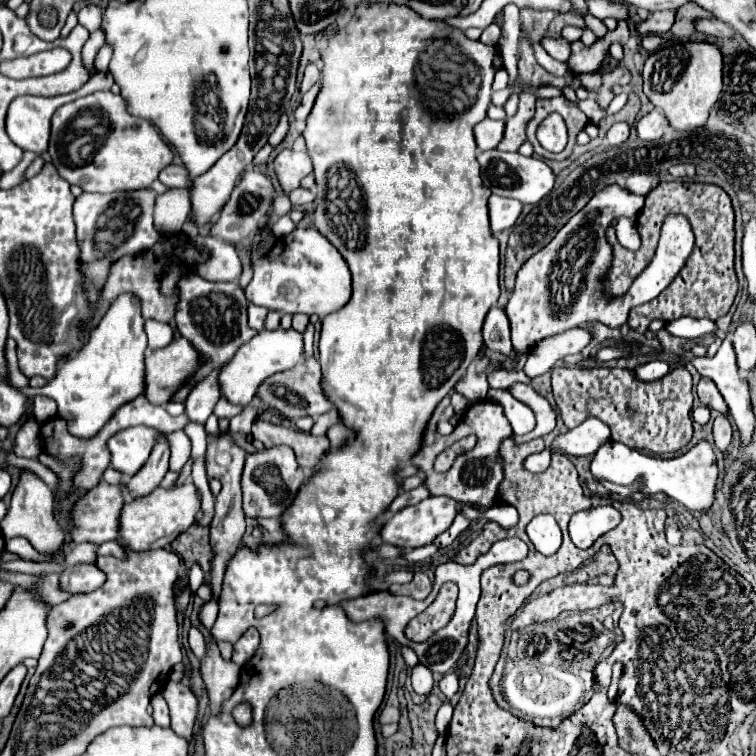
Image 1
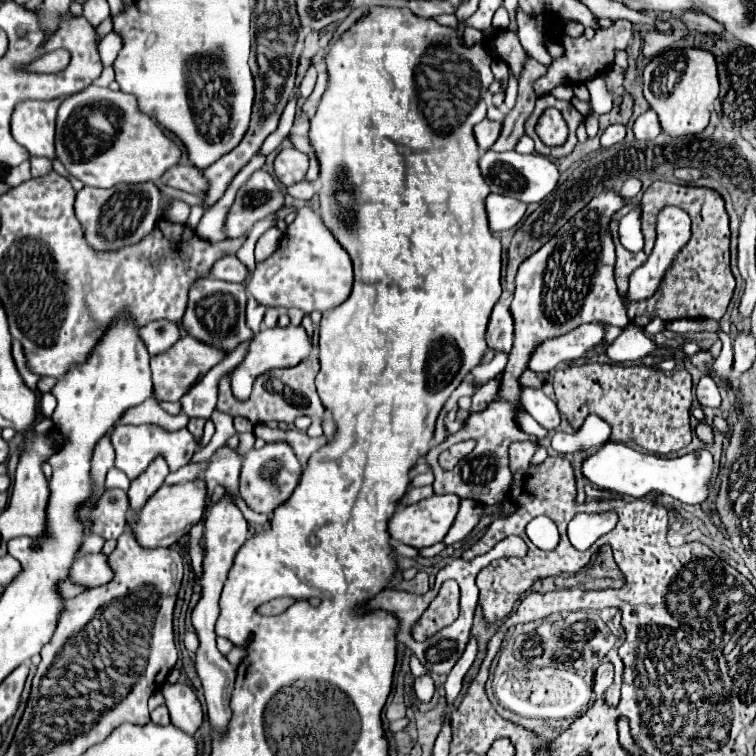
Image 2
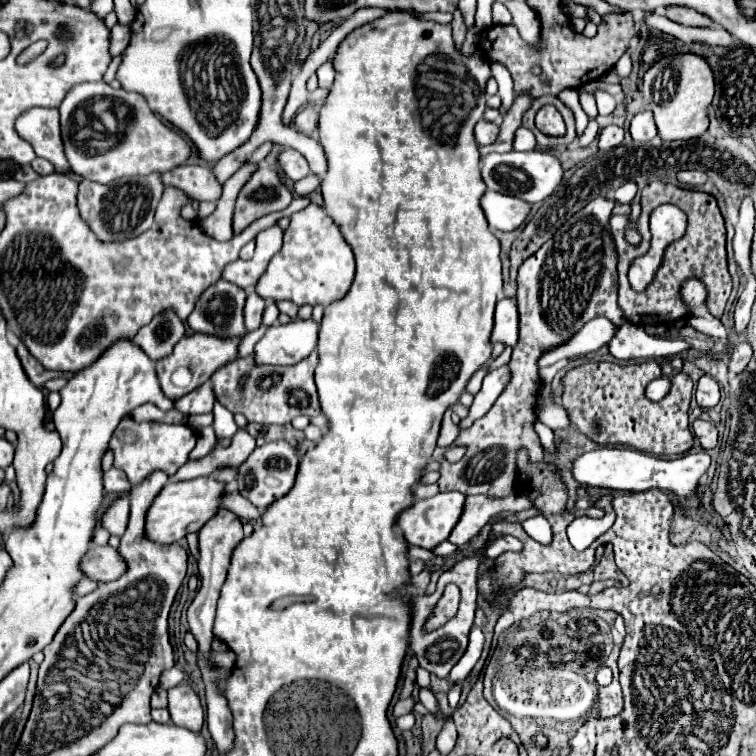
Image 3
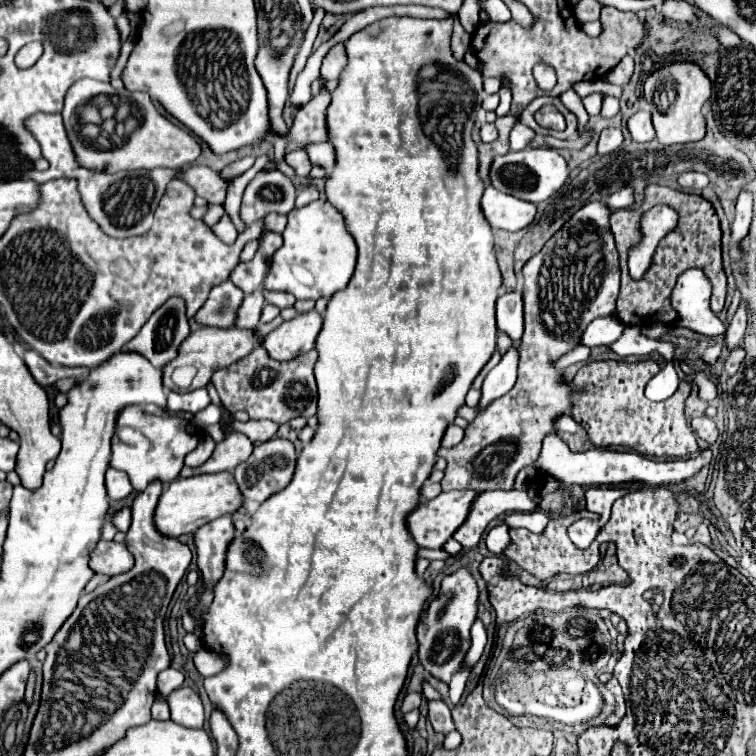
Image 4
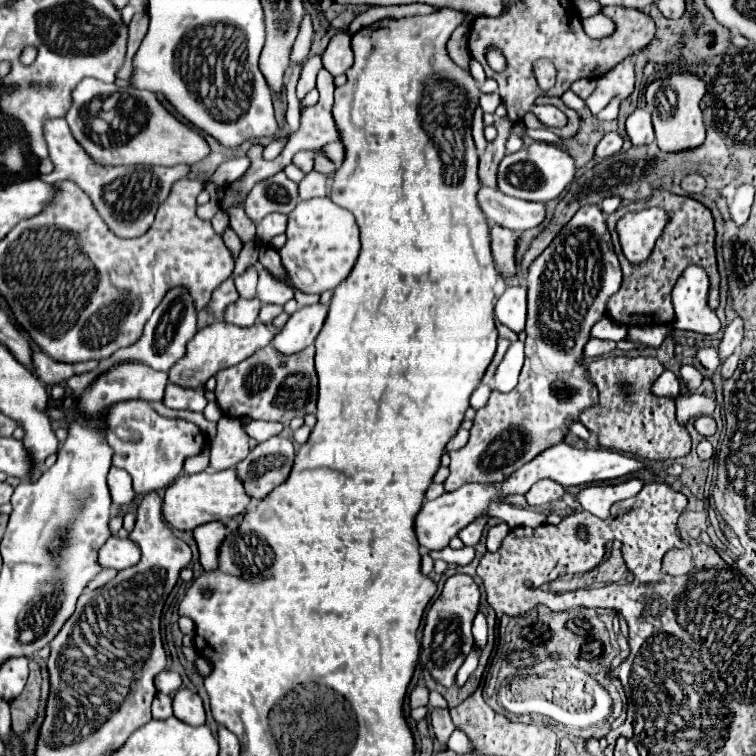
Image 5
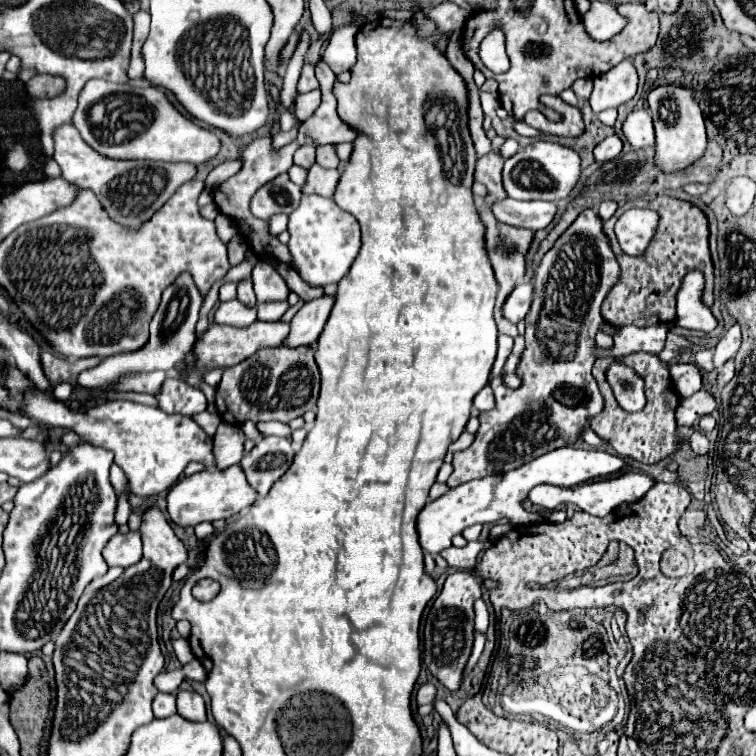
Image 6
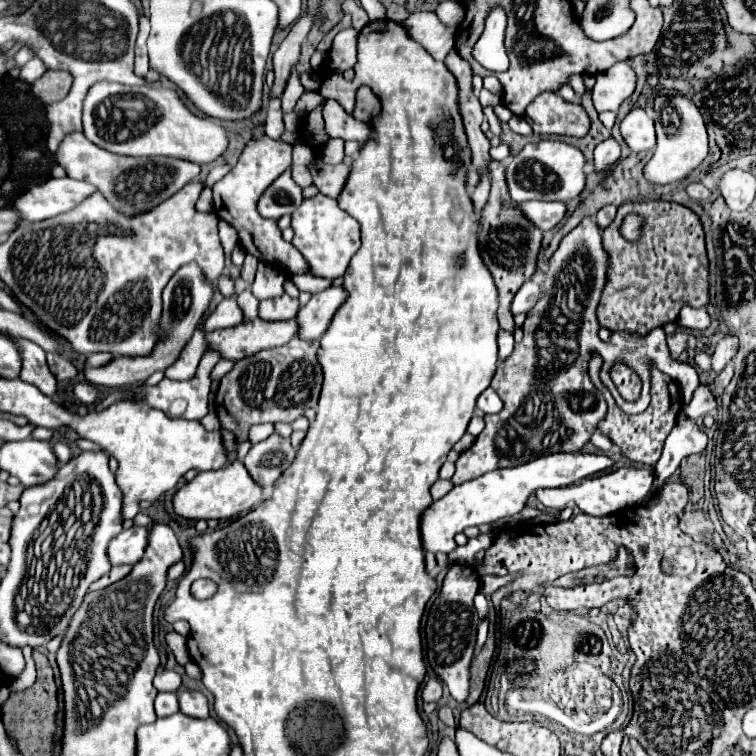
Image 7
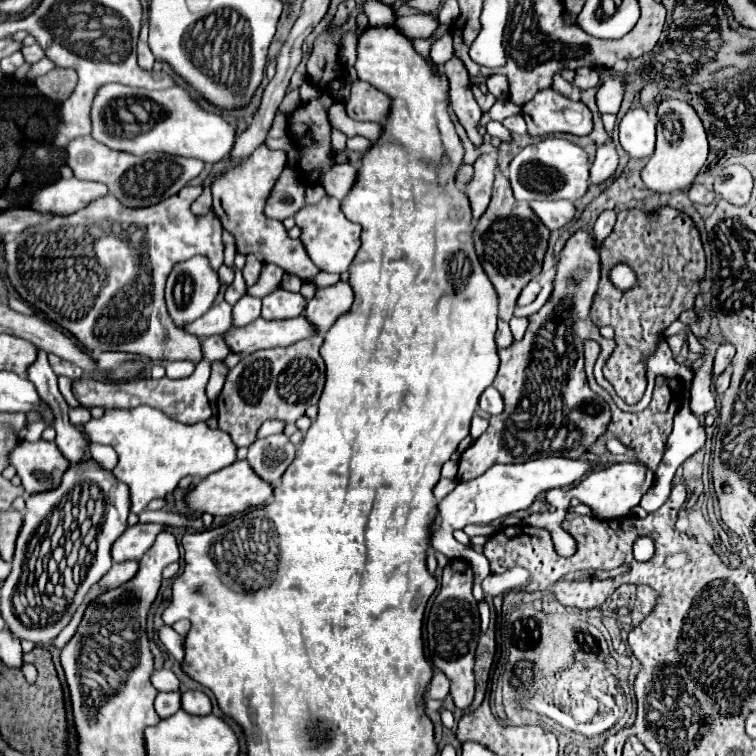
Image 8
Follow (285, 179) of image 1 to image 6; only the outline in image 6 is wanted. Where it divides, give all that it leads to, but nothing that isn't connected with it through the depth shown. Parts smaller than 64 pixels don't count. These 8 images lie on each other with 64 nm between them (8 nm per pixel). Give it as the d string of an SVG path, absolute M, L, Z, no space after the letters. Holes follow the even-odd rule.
M302 146L296 154L294 154L294 164L302 166L302 168L310 168L314 164L316 158L316 148L314 146Z

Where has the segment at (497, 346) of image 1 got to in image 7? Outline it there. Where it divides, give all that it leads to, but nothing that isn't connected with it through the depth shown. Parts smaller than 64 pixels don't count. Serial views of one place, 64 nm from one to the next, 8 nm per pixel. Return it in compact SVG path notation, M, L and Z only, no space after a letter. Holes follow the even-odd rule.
M524 282L522 288L516 292L516 296L512 298L512 306L510 306L510 312L512 316L516 314L526 314L538 300L538 294L540 294L540 288L534 284L534 282Z

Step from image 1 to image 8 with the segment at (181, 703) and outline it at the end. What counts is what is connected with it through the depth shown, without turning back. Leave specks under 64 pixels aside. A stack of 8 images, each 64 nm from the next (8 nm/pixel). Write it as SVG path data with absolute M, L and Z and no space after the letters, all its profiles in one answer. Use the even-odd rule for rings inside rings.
M188 690L182 694L182 710L194 716L206 716L212 710L210 698L200 690Z

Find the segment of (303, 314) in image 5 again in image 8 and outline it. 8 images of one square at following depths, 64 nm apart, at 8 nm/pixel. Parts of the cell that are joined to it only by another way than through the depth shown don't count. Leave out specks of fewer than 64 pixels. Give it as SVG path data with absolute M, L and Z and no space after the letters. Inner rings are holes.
M336 282L334 286L316 290L316 296L308 302L304 316L314 326L318 336L324 336L340 314L344 314L354 300L354 292L348 282Z

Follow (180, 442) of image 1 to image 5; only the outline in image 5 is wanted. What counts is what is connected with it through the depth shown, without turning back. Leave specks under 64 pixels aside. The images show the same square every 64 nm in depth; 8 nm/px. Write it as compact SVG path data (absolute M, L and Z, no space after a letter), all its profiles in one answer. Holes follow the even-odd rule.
M140 400L120 402L112 406L108 410L106 424L108 424L106 440L114 450L112 464L116 468L124 468L132 476L132 486L134 486L134 492L138 494L160 490L172 484L180 476L184 460L192 454L198 454L200 448L204 448L206 444L206 436L196 424L186 420L164 418L158 412L154 412L150 404L144 404ZM120 430L134 432L136 440L122 440L118 436Z

